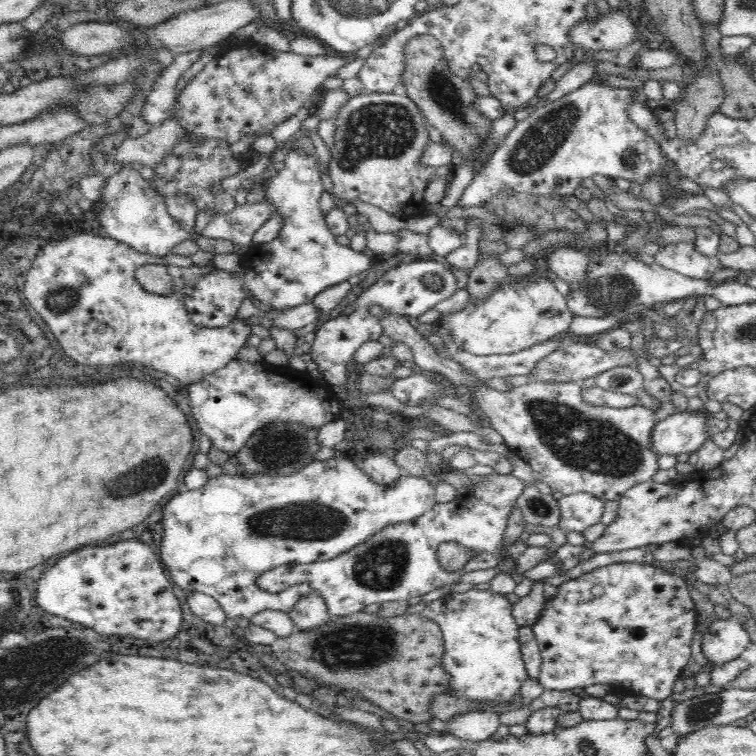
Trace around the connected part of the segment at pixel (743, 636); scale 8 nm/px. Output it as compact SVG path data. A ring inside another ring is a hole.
M733 618L714 621L703 635L702 651L708 660L704 671L711 671L724 666L730 660L736 660L751 642L749 633L744 626Z

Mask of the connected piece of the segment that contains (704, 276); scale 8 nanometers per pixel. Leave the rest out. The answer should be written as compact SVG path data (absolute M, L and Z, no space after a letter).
M687 240L661 245L654 257L660 266L692 279L711 281L714 274L724 268L715 256L703 255L696 249L695 242Z

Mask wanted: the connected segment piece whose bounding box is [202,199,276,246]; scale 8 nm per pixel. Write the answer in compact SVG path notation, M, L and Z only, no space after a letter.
M266 199L256 204L247 202L228 214L213 215L209 223L202 228L202 234L206 238L231 240L238 246L253 245L251 241L254 232L274 214L274 206Z

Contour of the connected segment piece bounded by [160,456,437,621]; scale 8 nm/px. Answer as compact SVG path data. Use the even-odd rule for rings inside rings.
M334 457L327 461L312 461L310 464L297 470L294 474L270 476L262 473L254 474L252 476L242 476L242 474L228 475L222 474L215 478L208 478L208 482L196 490L188 490L184 493L174 495L162 508L164 524L164 540L162 540L162 562L166 570L170 572L170 580L175 586L180 586L182 590L194 590L196 592L203 592L208 596L214 597L223 609L223 612L228 618L240 621L243 618L252 619L252 616L258 615L262 610L278 610L279 612L286 612L289 614L294 610L297 602L307 595L311 590L308 582L300 582L299 585L288 586L287 589L280 590L279 593L269 593L268 590L260 588L258 585L258 578L260 573L268 572L282 564L310 564L310 562L320 562L323 560L330 560L336 558L339 554L344 554L347 550L358 546L362 541L370 538L376 531L382 530L385 526L393 525L399 522L411 521L430 510L432 506L436 506L436 491L435 486L420 482L417 477L410 473L403 474L394 482L394 484L378 484L374 482L363 470L358 469L350 457Z

